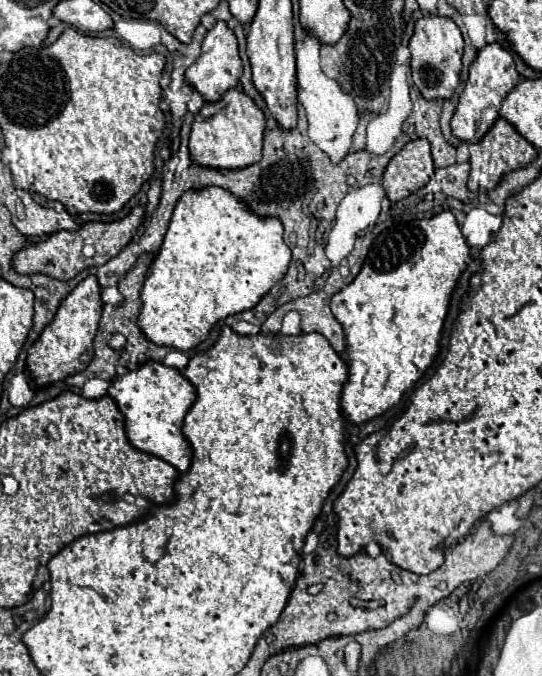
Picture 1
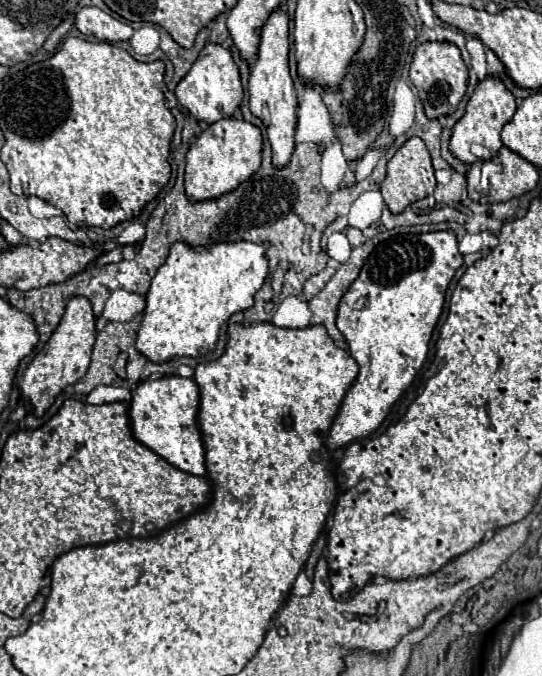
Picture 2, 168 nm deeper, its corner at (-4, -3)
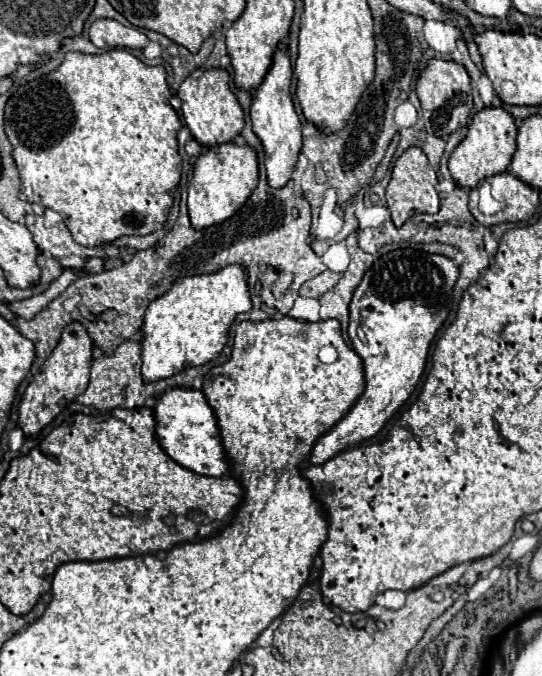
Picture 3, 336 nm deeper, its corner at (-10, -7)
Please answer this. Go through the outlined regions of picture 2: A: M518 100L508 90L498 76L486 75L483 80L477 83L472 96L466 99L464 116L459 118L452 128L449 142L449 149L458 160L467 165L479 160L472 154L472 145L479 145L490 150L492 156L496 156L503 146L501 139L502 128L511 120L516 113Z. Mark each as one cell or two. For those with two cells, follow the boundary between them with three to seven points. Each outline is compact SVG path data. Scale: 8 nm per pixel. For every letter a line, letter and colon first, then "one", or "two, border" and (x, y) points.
A: one

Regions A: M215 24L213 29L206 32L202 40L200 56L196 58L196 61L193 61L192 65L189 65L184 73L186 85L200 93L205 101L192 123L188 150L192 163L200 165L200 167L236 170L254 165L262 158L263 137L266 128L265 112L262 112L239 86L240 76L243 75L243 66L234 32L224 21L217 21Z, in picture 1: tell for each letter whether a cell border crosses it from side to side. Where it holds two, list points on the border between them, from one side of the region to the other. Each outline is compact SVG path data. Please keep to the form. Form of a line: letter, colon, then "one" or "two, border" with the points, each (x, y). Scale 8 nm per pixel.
A: two, border (238, 86), (229, 88), (213, 102), (205, 102)

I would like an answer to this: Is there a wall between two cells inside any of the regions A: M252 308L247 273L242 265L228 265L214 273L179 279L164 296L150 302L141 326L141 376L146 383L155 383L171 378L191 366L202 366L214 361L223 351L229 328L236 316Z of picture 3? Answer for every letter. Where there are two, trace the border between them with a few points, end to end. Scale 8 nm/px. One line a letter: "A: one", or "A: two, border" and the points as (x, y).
A: one

